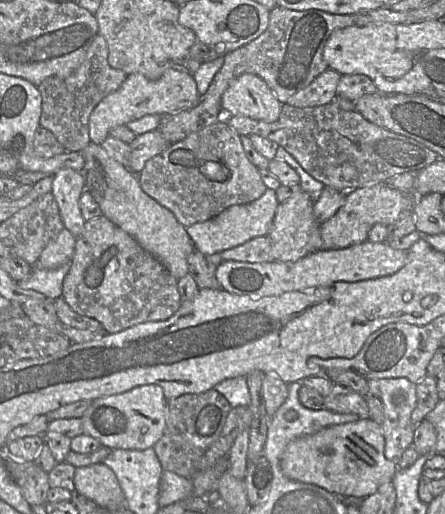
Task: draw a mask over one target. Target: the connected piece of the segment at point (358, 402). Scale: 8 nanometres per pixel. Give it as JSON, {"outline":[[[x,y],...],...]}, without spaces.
{"outline":[[[334,383],[330,393],[324,397],[325,409],[341,414],[355,414],[359,419],[369,418],[365,398],[341,384]]]}

